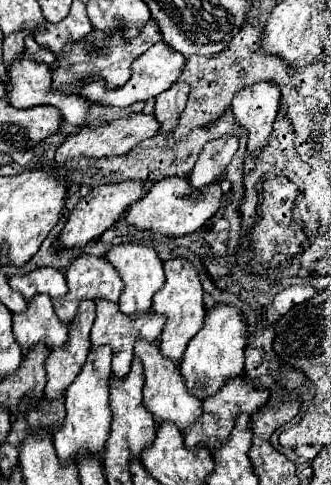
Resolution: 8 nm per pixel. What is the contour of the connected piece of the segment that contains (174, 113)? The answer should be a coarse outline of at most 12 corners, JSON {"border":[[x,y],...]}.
{"border":[[175,82],[155,98],[163,134],[177,126],[189,88]]}

